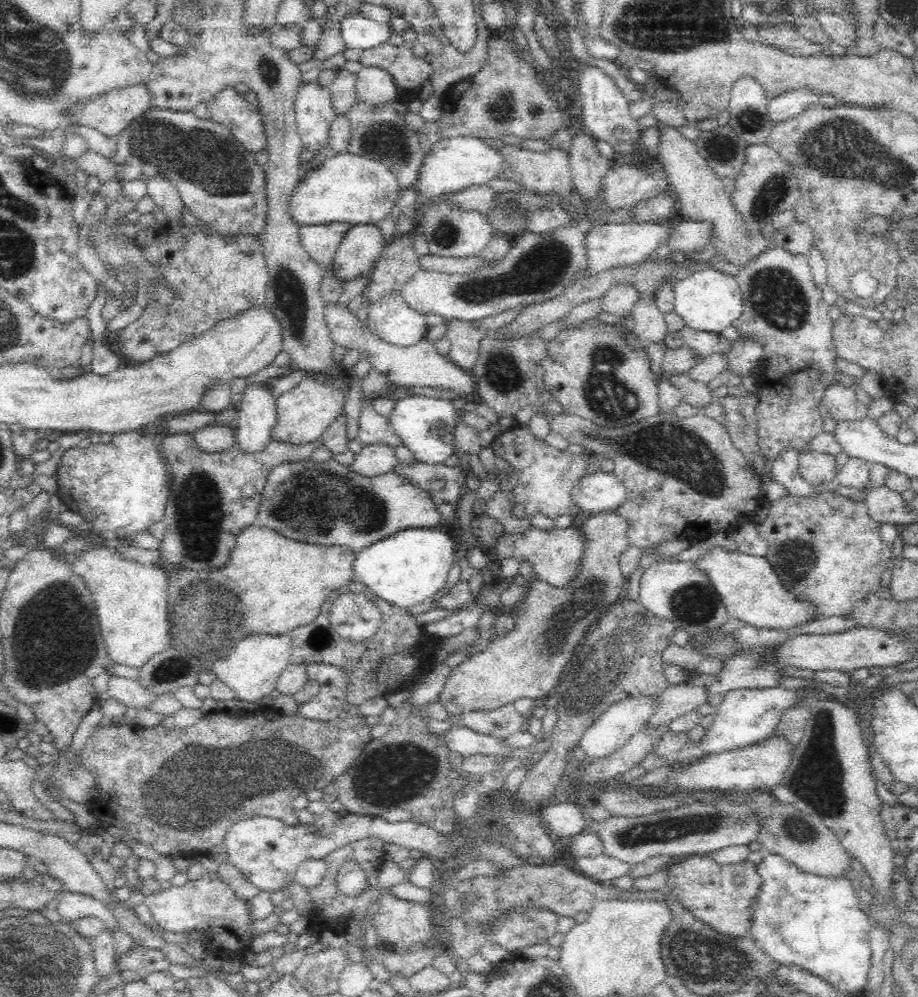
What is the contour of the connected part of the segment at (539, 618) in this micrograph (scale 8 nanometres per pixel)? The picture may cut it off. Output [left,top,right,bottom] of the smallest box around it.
[438,508,630,715]

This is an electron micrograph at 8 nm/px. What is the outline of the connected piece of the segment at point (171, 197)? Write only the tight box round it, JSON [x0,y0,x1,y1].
[143,175,184,221]

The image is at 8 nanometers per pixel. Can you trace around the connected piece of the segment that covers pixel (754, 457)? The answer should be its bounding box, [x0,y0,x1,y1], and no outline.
[715,394,769,476]

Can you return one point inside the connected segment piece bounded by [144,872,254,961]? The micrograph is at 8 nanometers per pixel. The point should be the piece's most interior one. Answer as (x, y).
(209, 905)

